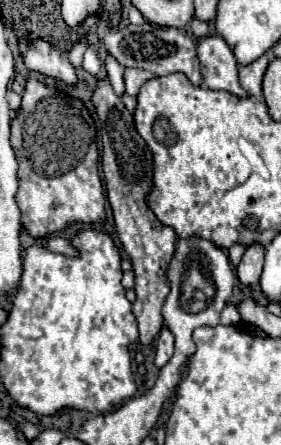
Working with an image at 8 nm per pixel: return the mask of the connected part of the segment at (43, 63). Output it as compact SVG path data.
M32 39L26 45L22 59L24 59L24 65L32 71L50 75L54 79L62 79L64 83L70 83L70 85L76 83L76 73L74 73L72 63L68 63L68 59L62 57L60 51L56 51L44 39Z

